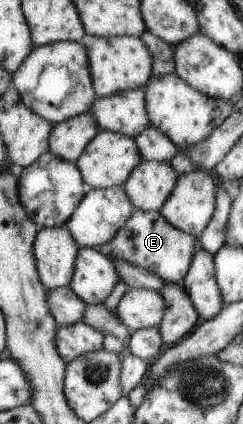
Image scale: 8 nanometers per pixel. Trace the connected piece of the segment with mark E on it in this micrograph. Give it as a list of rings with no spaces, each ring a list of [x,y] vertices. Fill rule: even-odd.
[[[133,210],[115,235],[97,248],[107,259],[127,262],[158,275],[164,282],[181,285],[189,267],[193,250],[199,247],[198,238],[175,229],[158,211]]]

